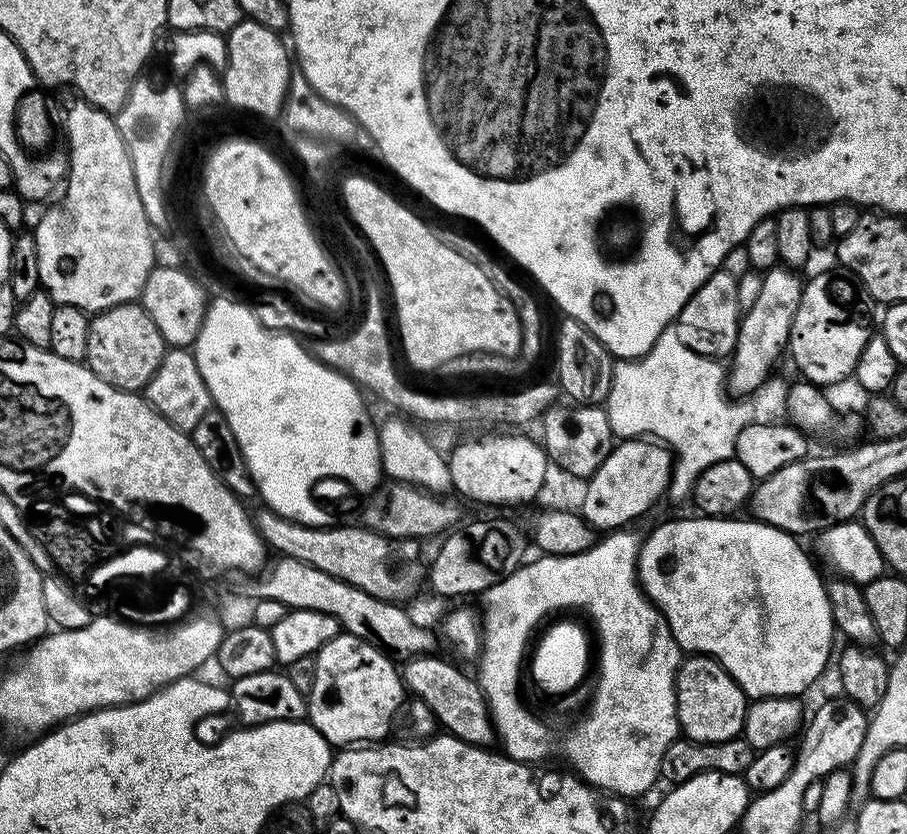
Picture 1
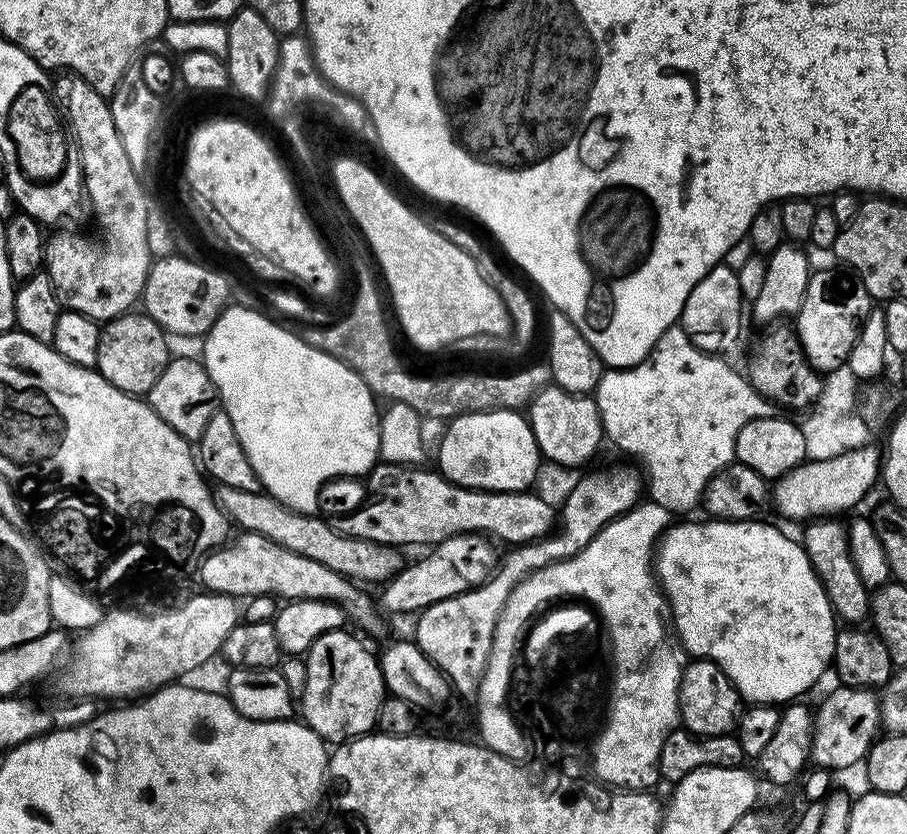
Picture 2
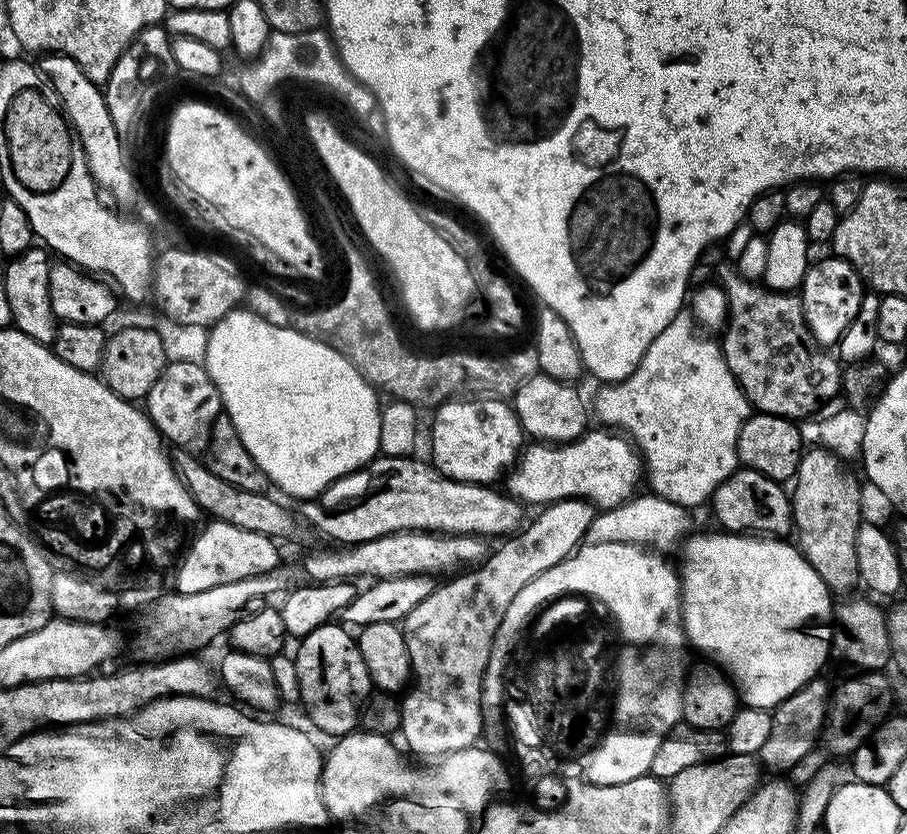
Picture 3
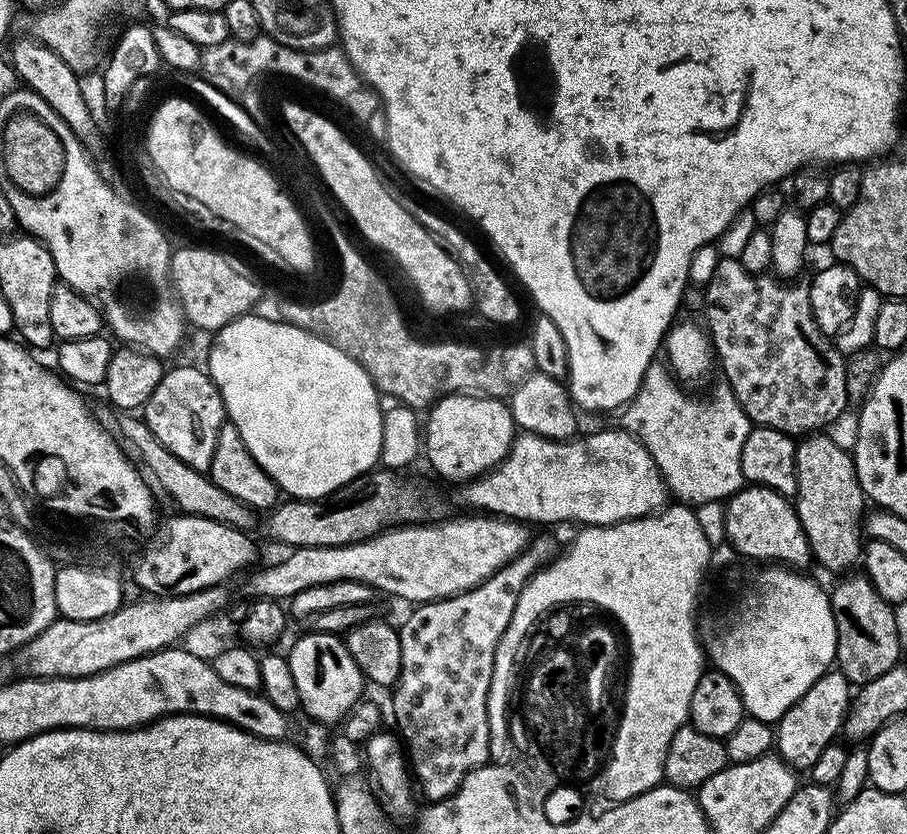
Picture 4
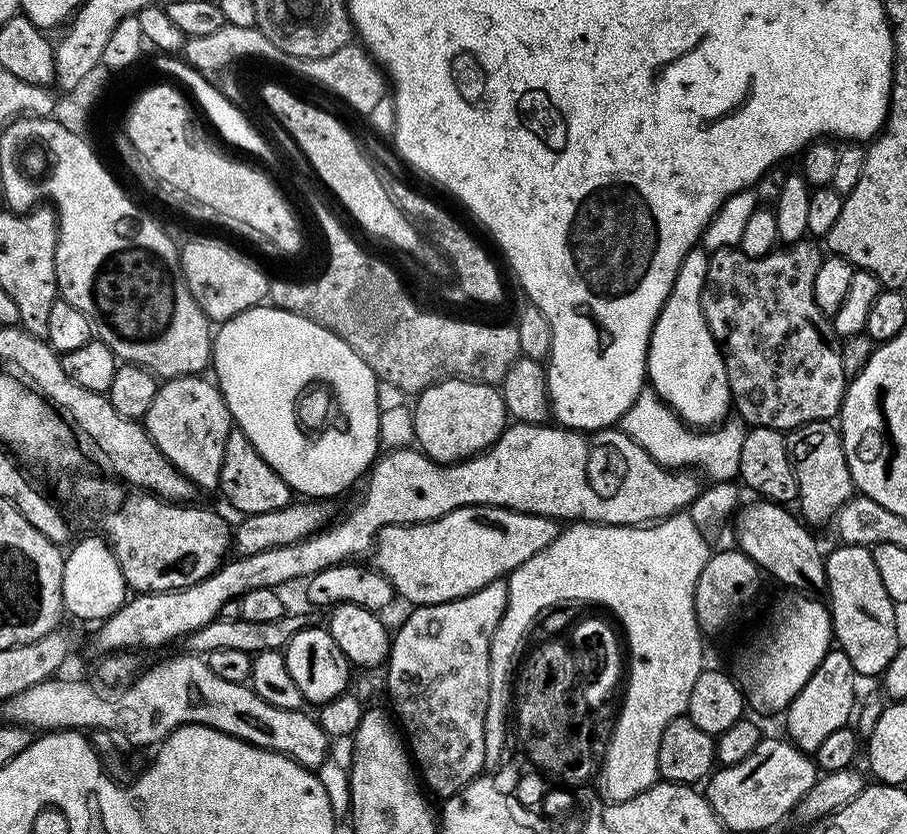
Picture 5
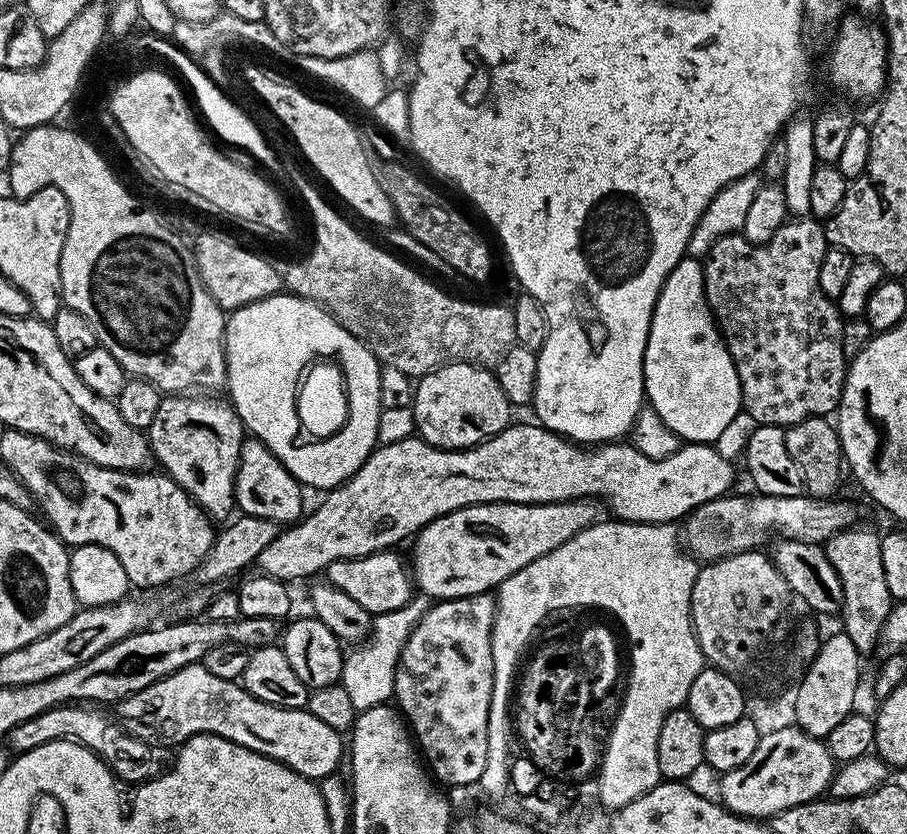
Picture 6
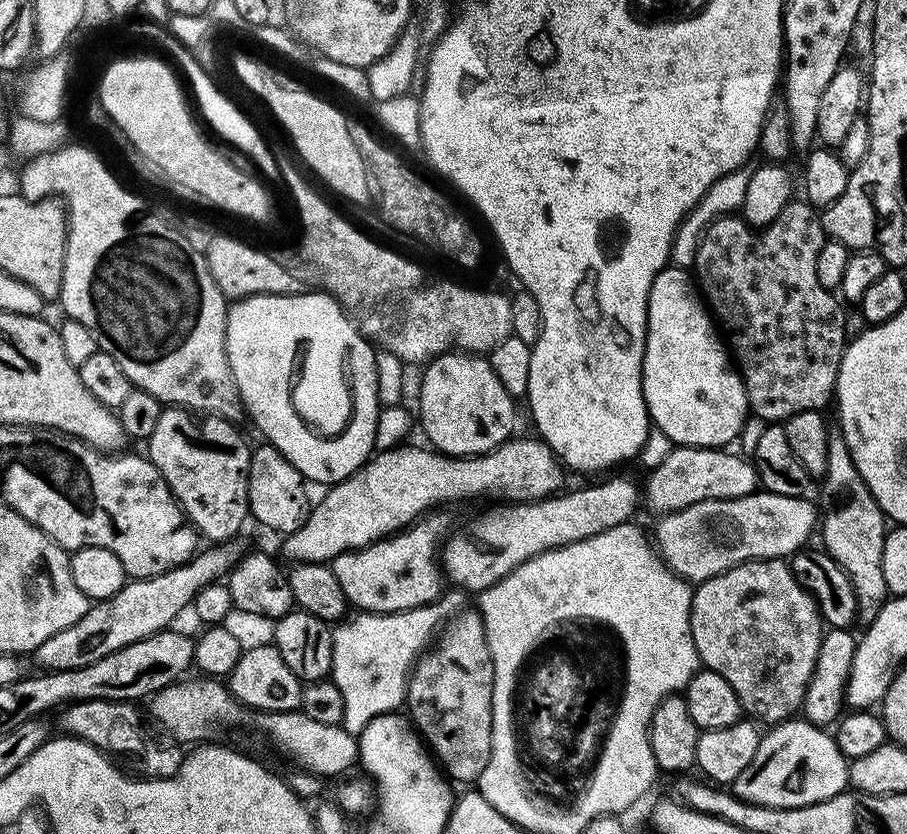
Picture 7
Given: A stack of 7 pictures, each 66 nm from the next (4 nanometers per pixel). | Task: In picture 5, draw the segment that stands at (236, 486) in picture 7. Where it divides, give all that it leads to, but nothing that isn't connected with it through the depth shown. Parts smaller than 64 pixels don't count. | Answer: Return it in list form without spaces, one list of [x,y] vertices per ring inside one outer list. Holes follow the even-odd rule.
[[[197,374],[165,379],[153,394],[153,401],[142,417],[142,423],[162,455],[192,485],[197,489],[215,489],[220,482],[226,442],[234,430],[234,421],[219,387],[211,379],[204,378]]]

